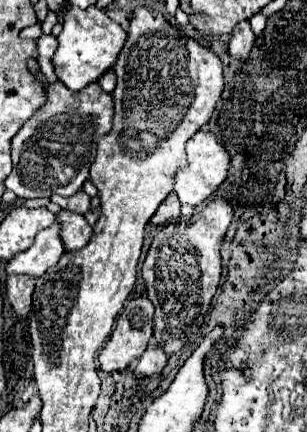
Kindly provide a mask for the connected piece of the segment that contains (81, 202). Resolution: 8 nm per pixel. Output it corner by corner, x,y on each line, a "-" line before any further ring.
79,190
79,192
75,192
71,198
63,198
63,196
57,196
57,194
55,194
55,196
51,198
51,202
59,204
63,210
77,212
77,214
85,214
85,212
89,210
89,202
91,202
91,198
87,196
85,190

